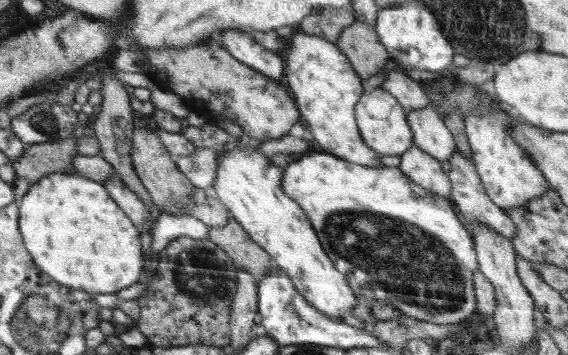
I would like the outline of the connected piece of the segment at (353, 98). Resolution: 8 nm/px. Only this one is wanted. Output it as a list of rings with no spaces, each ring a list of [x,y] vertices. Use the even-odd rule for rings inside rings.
[[[296,30],[293,36],[289,37],[289,49],[283,53],[283,59],[287,85],[298,100],[304,125],[313,134],[321,149],[359,165],[383,167],[380,162],[383,155],[366,144],[358,128],[354,109],[365,95],[363,78],[353,68],[346,54],[326,38]]]

